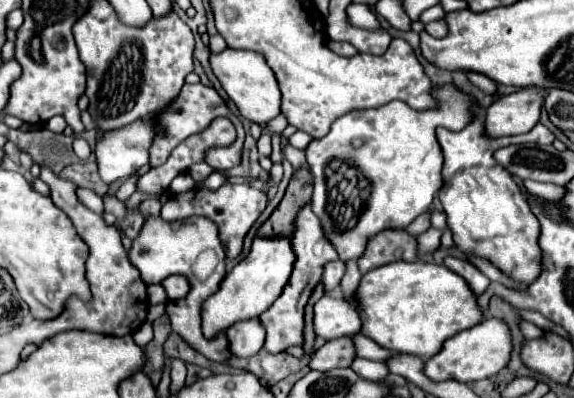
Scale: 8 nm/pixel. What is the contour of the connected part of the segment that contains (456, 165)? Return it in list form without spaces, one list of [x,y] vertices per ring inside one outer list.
[[[478,111],[474,119],[462,131],[436,129],[438,143],[442,147],[444,185],[438,191],[442,207],[448,215],[448,229],[454,233],[454,243],[462,253],[476,253],[492,261],[500,271],[514,281],[532,283],[540,273],[540,223],[532,215],[524,193],[516,185],[512,174],[494,161],[494,151],[508,145],[552,144],[554,135],[538,123],[530,133],[518,137],[486,137],[484,113]]]

